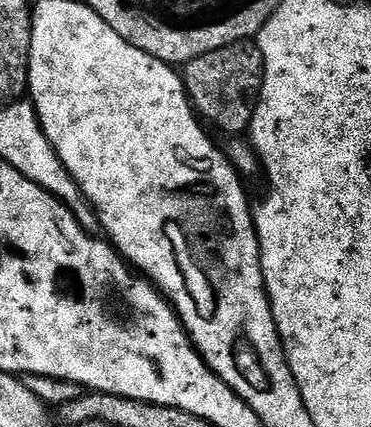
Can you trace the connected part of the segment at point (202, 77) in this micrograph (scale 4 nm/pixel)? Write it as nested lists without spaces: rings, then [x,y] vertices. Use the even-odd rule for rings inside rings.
[[[248,39],[246,41],[240,41],[238,44],[228,45],[226,48],[216,49],[212,53],[204,53],[200,57],[196,57],[192,61],[188,61],[182,68],[182,85],[185,89],[187,97],[189,97],[193,103],[193,109],[197,115],[204,119],[207,123],[211,122],[222,131],[228,134],[238,134],[234,136],[240,136],[240,133],[244,133],[251,127],[252,120],[252,106],[246,99],[236,98],[242,92],[248,94],[257,93],[263,85],[264,79],[264,57],[262,56],[261,48],[257,41]],[[227,94],[230,100],[224,100],[224,96]]]

